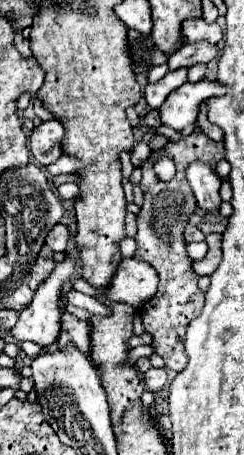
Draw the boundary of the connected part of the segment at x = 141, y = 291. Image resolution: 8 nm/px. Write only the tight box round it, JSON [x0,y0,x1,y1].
[73,258,157,308]

